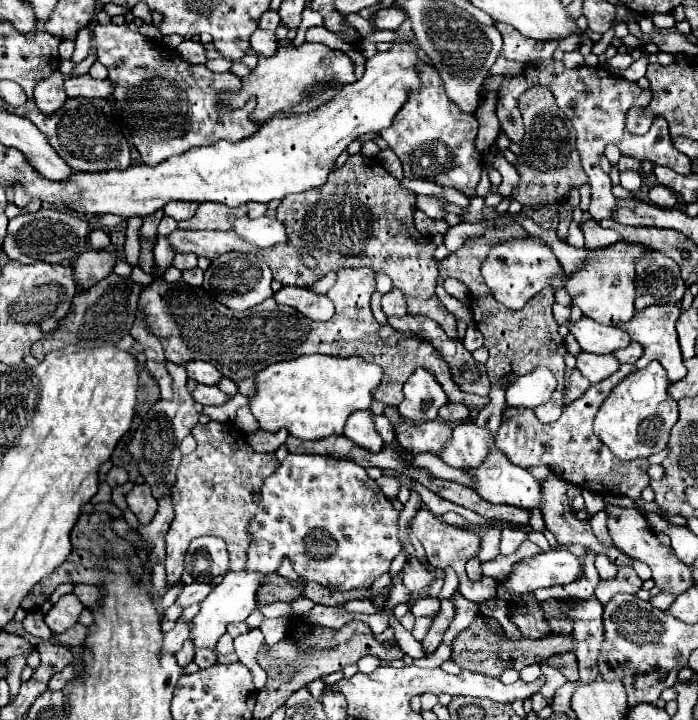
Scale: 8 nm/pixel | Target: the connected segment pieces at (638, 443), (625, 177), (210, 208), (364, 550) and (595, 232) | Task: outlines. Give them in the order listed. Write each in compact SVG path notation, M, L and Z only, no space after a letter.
M651 361L645 369L629 373L605 399L595 417L595 435L611 449L615 457L625 461L649 457L667 447L669 431L677 423L677 401L667 393L669 381L665 369L657 361Z
M623 171L621 173L621 187L625 187L631 193L639 191L639 187L641 187L641 173L639 171Z
M201 203L197 213L187 219L187 221L179 221L181 229L213 229L213 231L229 231L233 229L233 223L229 221L229 217L241 217L247 215L247 205L241 207L227 207L221 203Z
M289 453L261 487L261 505L257 515L249 523L253 543L247 551L249 561L245 569L275 573L281 561L289 559L295 573L305 581L329 585L337 591L367 589L379 575L389 571L391 561L401 553L401 543L397 537L397 517L399 511L393 509L391 501L381 493L377 483L361 465L335 457Z
M589 219L583 225L583 235L585 235L585 245L589 249L603 249L603 247L609 247L617 241L623 241L623 237L617 231L603 229L595 219Z

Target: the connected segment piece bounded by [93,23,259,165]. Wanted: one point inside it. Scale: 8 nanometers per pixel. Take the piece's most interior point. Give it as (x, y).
(169, 105)

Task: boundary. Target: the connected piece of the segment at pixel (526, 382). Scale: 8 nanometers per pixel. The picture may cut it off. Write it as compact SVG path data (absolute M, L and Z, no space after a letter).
M539 365L531 373L519 377L507 389L507 405L535 409L539 405L545 405L545 401L549 401L555 387L557 379L553 377L553 373Z

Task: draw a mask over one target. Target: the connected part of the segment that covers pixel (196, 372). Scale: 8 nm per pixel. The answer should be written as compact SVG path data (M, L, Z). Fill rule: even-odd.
M189 361L185 369L189 379L195 379L197 383L203 383L203 385L217 385L223 379L223 373L207 361Z

